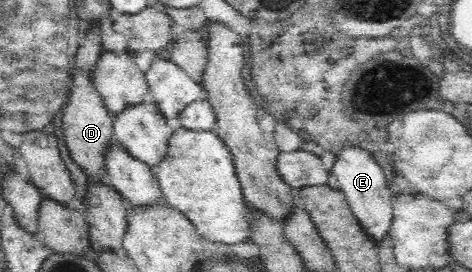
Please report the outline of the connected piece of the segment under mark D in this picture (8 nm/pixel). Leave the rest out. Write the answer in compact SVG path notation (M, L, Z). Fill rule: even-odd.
M91 27L82 32L79 49L76 53L74 67L73 88L69 97L69 105L62 115L63 141L69 150L71 159L85 171L88 181L101 183L105 175L109 175L107 157L109 151L116 144L113 117L104 105L101 94L94 85L97 61L101 57L102 37L98 27Z

